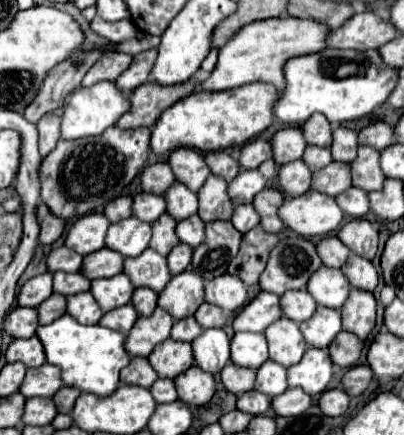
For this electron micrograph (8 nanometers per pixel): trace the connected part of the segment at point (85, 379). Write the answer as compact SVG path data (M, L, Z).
M68 313L36 329L38 339L44 345L46 361L60 367L62 381L68 387L76 387L84 393L94 393L98 397L112 395L118 387L120 369L130 363L130 357L124 349L124 335L100 325L80 325Z

